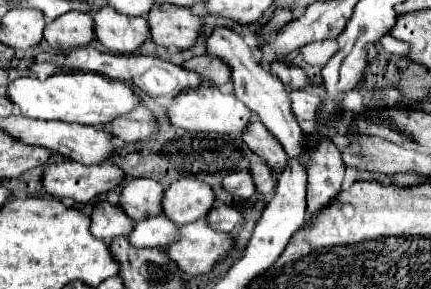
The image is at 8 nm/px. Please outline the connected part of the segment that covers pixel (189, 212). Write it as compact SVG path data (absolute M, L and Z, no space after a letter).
M180 179L166 189L162 209L176 225L186 225L208 215L214 201L216 195L208 183L198 179Z

